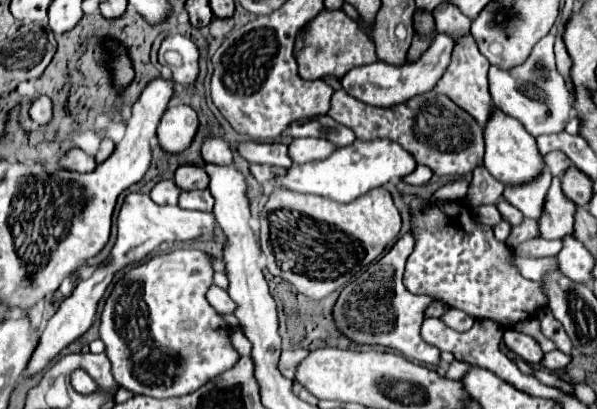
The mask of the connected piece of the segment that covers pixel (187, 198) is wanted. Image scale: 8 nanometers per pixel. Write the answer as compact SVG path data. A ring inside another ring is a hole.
M208 189L204 191L182 191L178 205L182 209L194 209L194 211L212 211L214 209L214 197Z

